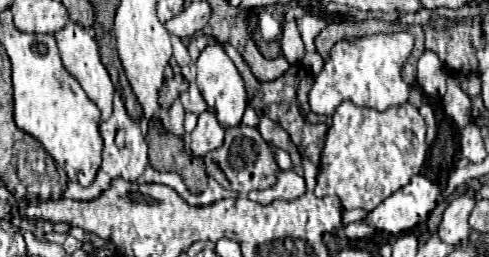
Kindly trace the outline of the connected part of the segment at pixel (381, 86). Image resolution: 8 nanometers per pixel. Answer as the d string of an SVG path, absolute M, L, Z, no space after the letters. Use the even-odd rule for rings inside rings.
M407 31L375 33L367 37L337 41L309 91L311 111L317 115L331 117L335 107L345 99L353 101L359 107L371 107L377 111L387 111L389 107L407 103L409 85L403 81L401 69L409 59L411 51L413 51L413 35Z

